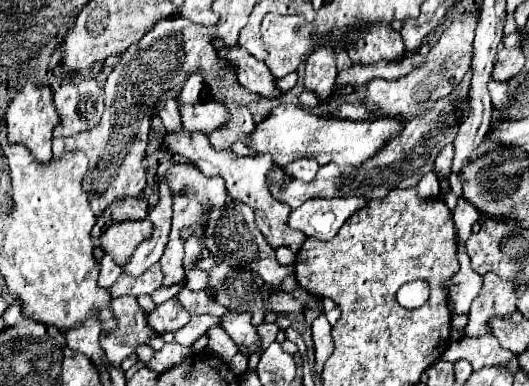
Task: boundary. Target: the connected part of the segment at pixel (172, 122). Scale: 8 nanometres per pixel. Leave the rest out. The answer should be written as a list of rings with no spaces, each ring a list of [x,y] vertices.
[[[167,99],[167,101],[165,101],[165,105],[161,105],[161,107],[157,109],[157,115],[161,117],[161,121],[163,121],[163,125],[165,125],[165,129],[167,129],[169,133],[173,133],[173,131],[179,131],[179,129],[181,129],[179,109],[177,109],[177,105],[175,105],[175,101],[173,101],[173,99]]]

